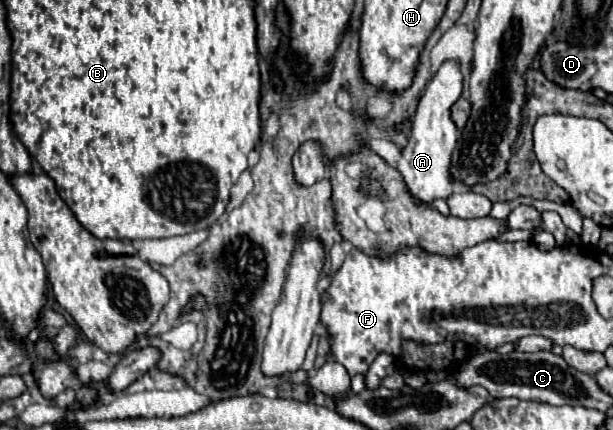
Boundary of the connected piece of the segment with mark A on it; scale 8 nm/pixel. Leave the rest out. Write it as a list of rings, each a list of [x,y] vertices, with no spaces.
[[[445,60],[419,100],[409,142],[403,148],[401,158],[397,162],[397,170],[405,178],[409,192],[421,202],[433,202],[435,198],[449,198],[453,192],[453,182],[449,180],[449,160],[459,140],[459,131],[455,122],[451,120],[451,106],[459,100],[461,94],[463,94],[461,62]]]

